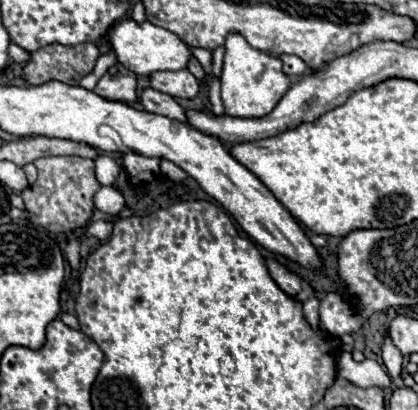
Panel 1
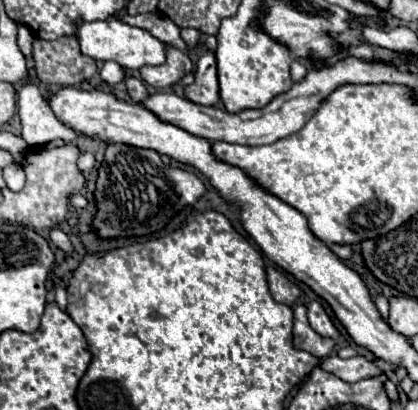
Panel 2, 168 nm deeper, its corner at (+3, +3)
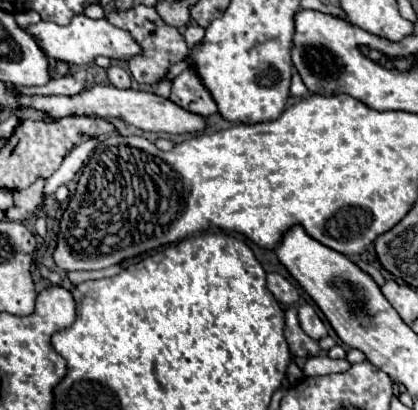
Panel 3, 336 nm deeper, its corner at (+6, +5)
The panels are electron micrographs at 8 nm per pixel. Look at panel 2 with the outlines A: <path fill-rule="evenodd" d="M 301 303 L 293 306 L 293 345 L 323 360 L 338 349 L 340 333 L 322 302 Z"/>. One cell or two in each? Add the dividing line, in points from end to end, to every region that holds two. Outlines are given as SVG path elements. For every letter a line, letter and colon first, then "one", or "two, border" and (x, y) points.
A: two, border (306, 303), (308, 323), (321, 336), (328, 336), (337, 340)

